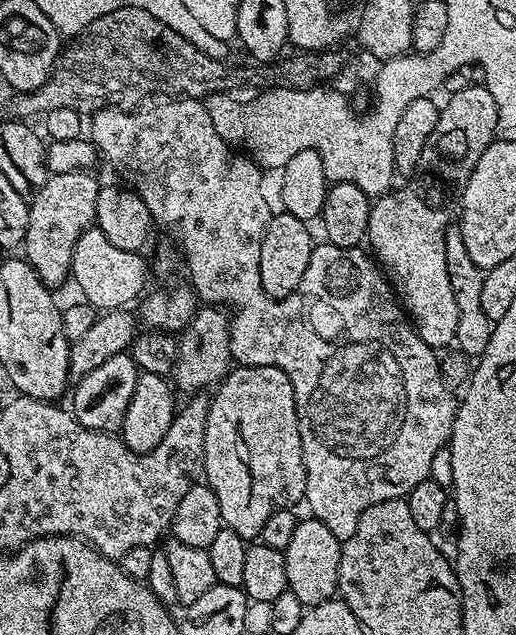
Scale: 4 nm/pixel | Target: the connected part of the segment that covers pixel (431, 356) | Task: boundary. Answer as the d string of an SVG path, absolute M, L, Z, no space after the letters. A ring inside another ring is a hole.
M173 97L168 100L170 103L161 103L158 107L153 107L150 111L147 109L137 109L132 113L117 110L113 107L105 107L101 111L97 111L91 115L93 124L88 124L87 135L94 147L97 148L100 158L105 159L126 179L124 181L133 191L137 193L142 199L143 204L150 211L152 222L159 228L170 227L173 230L173 235L177 238L177 243L181 246L181 251L185 254L185 263L189 266L189 275L193 278L191 282L192 290L195 292L196 298L205 305L220 305L222 308L228 309L231 312L231 322L229 325L229 340L231 341L231 353L233 354L232 362L237 365L271 365L283 369L283 373L287 373L287 377L291 381L291 389L295 389L295 405L297 406L297 416L299 417L299 433L301 434L301 444L303 445L303 461L305 462L305 498L304 502L309 503L312 518L317 519L323 525L327 525L327 529L331 529L331 533L335 533L335 537L342 541L349 539L355 533L355 525L359 525L359 517L363 517L363 513L367 509L371 509L371 505L379 505L383 501L391 501L392 499L405 499L411 493L411 489L415 489L415 485L419 485L419 481L430 478L431 461L435 458L435 453L447 447L450 437L453 435L453 422L457 416L457 409L459 406L458 396L453 396L454 388L446 383L444 376L441 374L441 364L439 362L439 355L434 348L428 347L423 340L417 336L417 328L413 326L412 322L407 318L406 312L403 310L388 278L383 274L380 266L368 254L364 255L364 250L361 247L340 247L328 241L321 241L316 244L311 253L311 261L307 265L307 273L303 273L303 281L299 281L296 289L289 294L285 299L272 299L268 293L261 287L261 278L259 277L259 249L261 248L261 234L264 232L267 222L267 214L265 215L265 203L261 199L257 199L257 190L261 187L262 168L258 166L252 158L244 157L245 159L233 159L230 144L223 141L223 137L219 137L219 133L215 133L215 125L211 125L211 117L207 117L207 109L204 102L200 98L184 98Z

